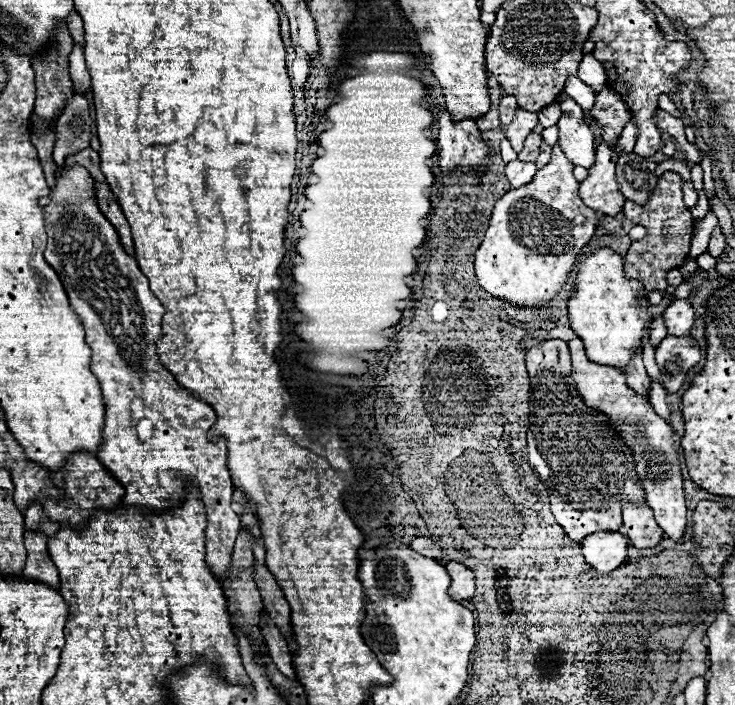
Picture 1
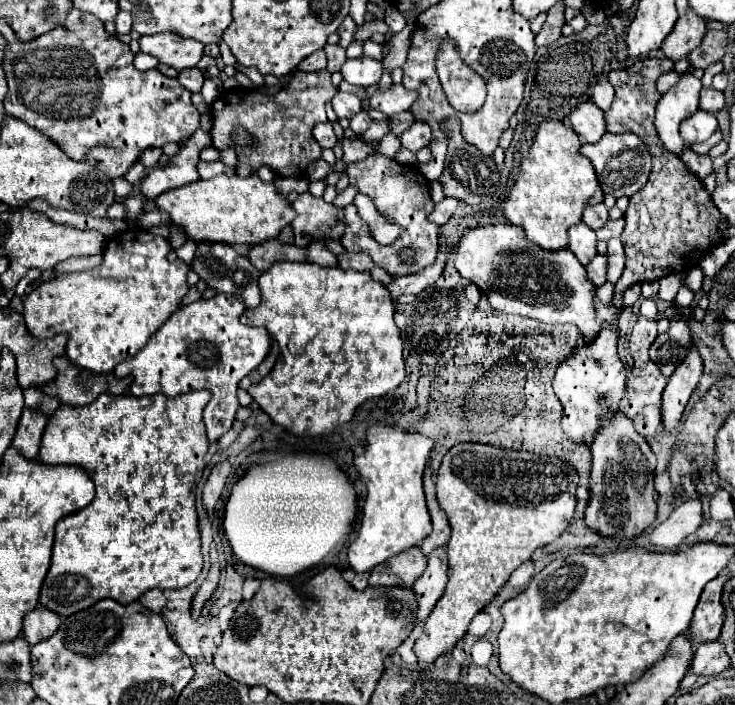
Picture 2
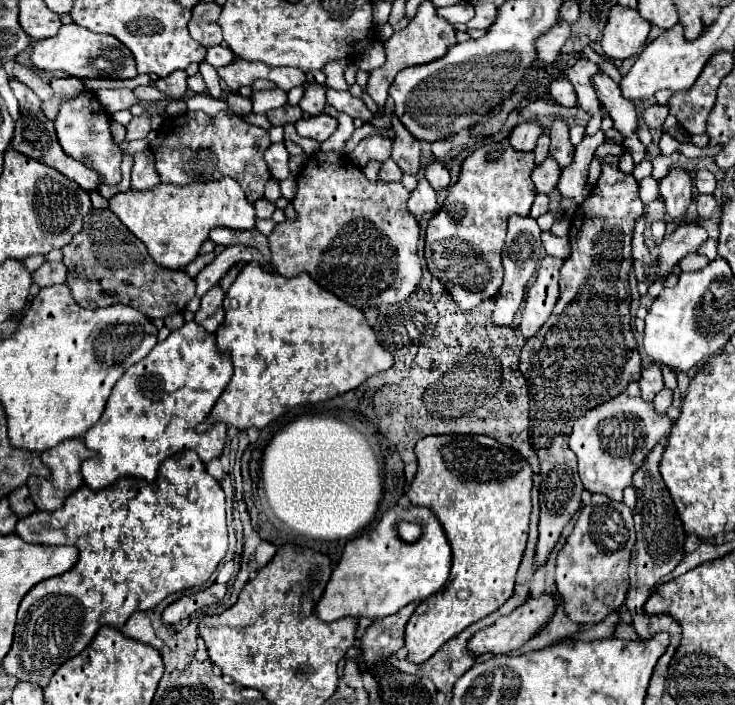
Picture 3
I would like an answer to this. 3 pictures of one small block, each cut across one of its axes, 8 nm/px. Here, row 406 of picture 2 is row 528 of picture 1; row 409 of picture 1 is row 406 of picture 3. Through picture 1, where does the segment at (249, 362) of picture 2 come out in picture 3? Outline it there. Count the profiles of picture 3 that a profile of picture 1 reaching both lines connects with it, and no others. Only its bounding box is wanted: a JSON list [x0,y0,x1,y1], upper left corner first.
[82,322,230,490]

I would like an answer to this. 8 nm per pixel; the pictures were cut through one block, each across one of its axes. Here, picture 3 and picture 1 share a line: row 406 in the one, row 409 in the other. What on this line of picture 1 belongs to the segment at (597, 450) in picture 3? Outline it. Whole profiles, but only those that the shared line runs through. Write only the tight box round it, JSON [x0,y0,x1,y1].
[568,336,686,542]

